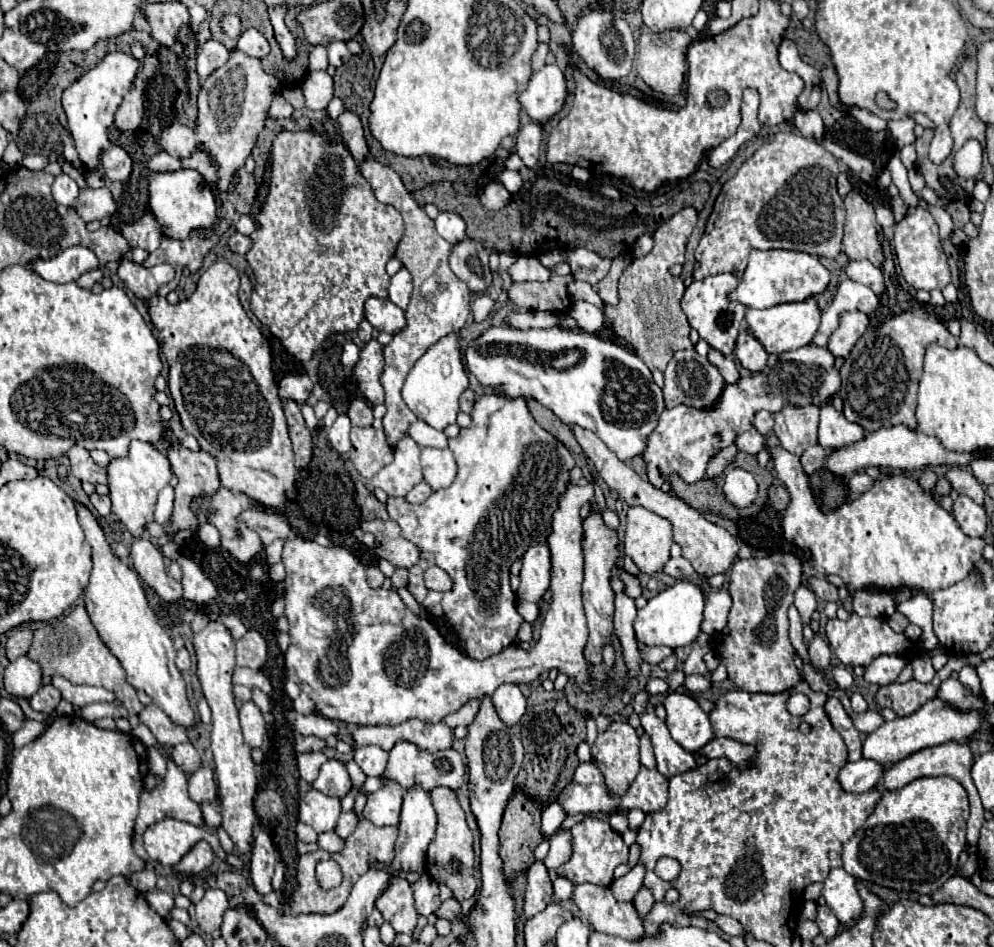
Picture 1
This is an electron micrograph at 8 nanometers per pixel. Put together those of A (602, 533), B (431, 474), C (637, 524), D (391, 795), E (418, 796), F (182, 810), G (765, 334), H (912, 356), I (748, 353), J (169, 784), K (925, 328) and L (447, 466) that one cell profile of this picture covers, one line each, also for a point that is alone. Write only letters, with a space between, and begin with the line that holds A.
A
B L
C
D
E
F J
G
H K
I

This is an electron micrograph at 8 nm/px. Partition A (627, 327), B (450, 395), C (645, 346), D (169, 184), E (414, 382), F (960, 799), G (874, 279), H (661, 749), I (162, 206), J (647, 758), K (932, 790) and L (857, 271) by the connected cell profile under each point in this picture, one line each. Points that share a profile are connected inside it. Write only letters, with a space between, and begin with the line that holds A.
A C
B E
D I
F K
G L
H
J

